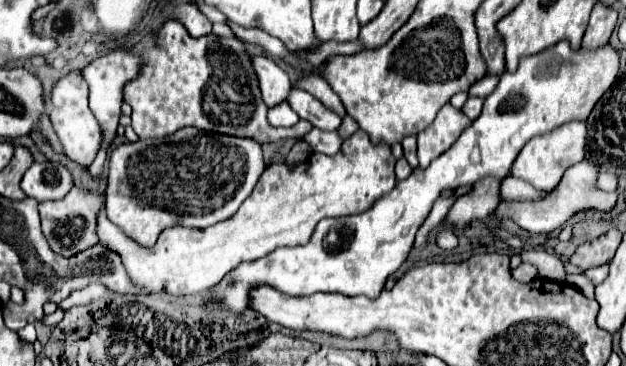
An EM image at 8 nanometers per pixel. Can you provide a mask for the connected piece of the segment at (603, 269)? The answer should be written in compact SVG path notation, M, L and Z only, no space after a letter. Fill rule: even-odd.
M609 264L594 267L585 271L584 276L587 277L594 285L603 282L609 273Z

